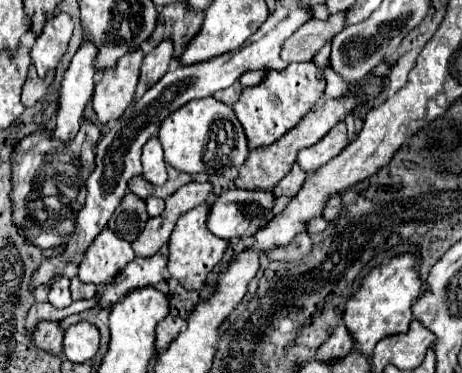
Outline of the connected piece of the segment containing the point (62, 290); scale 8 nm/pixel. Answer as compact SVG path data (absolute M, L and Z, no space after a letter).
M61 276L49 286L49 304L55 308L69 306L69 278Z

